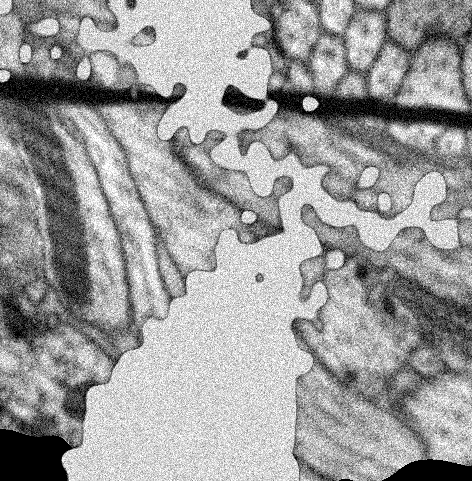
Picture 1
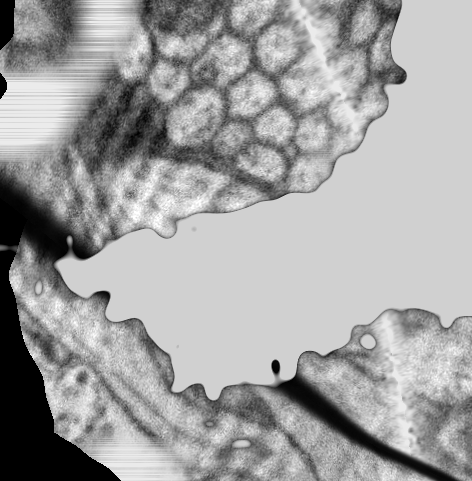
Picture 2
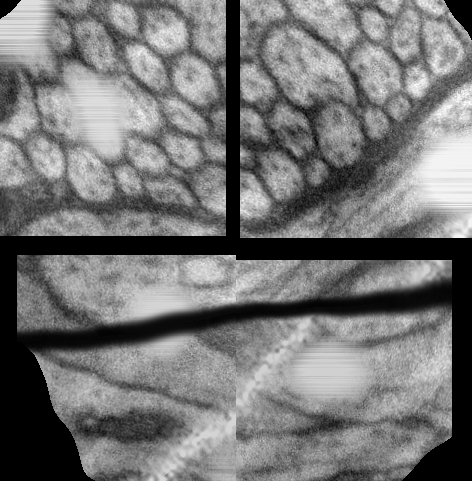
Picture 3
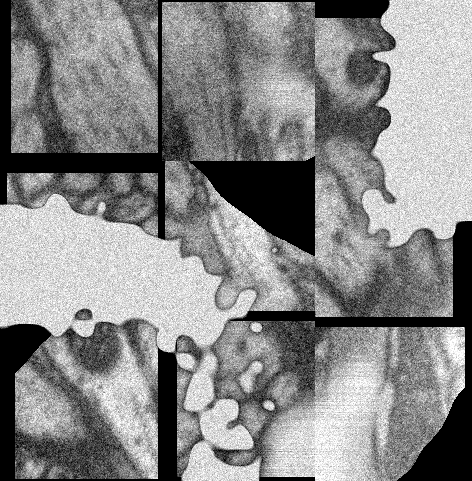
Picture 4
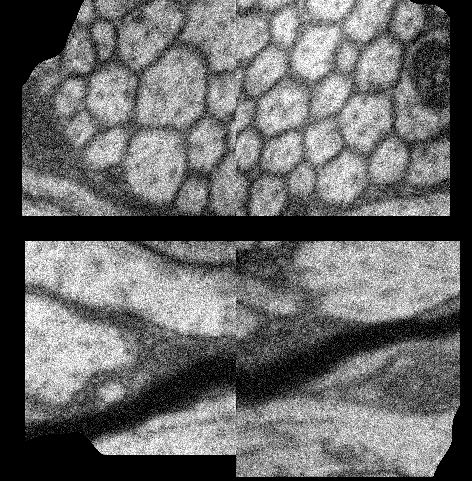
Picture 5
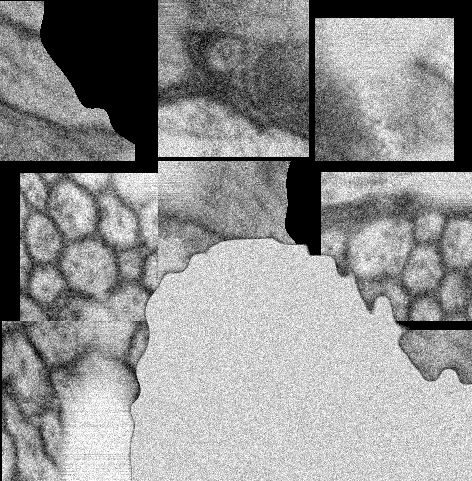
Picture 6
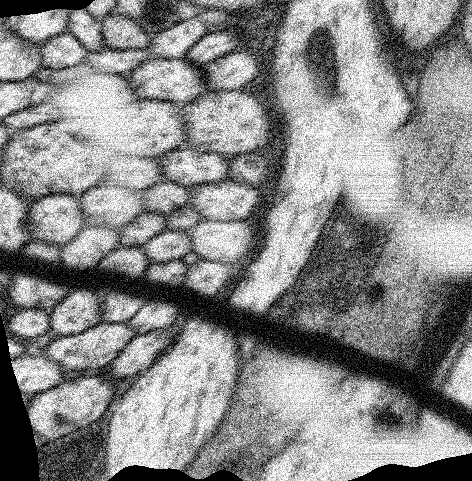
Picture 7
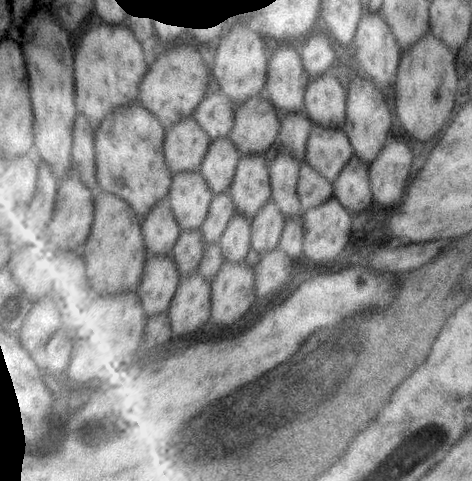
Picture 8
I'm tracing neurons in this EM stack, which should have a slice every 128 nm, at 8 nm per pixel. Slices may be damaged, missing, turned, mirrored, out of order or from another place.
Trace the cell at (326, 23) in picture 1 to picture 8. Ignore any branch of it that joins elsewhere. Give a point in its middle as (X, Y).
(220, 161)

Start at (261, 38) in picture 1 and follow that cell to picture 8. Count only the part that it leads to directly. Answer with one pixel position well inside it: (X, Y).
(312, 190)

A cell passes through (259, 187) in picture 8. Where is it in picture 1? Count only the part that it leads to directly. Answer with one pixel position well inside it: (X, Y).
(297, 25)

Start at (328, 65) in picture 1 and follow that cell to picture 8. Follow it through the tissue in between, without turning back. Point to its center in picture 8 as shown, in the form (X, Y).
(221, 209)

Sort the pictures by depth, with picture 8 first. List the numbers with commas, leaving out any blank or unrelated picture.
8, 7, 6, 5, 4, 3, 2, 1

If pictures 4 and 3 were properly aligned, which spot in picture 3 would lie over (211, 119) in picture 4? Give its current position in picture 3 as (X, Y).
(218, 390)

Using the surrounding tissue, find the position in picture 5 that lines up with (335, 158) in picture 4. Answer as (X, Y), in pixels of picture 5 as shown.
(269, 284)

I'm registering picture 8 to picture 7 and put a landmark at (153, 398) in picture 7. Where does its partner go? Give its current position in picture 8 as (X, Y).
(447, 165)

